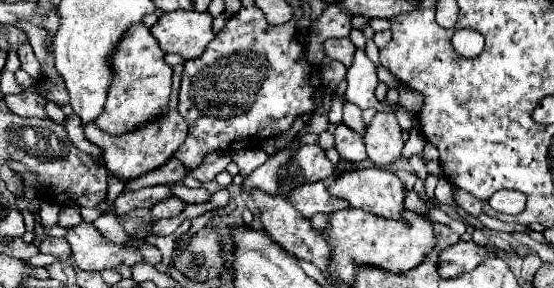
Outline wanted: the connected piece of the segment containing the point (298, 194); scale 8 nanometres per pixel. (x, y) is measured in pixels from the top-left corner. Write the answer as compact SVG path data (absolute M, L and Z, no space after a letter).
M304 183L298 185L294 189L294 193L290 193L288 199L304 217L312 217L316 213L336 213L344 207L348 207L346 201L332 197L326 191L326 183Z

